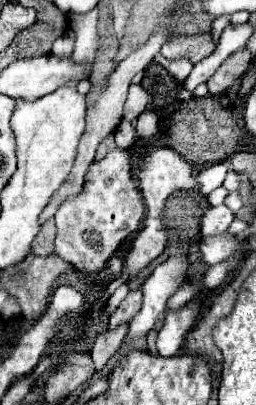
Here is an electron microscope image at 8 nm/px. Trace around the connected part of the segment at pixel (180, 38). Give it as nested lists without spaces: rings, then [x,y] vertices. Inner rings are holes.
[[[212,29],[206,31],[206,33],[200,33],[200,35],[176,35],[176,37],[170,37],[160,53],[168,59],[180,59],[180,57],[186,57],[190,59],[192,63],[198,63],[202,61],[204,57],[208,57],[210,53],[214,51],[214,39],[212,39]]]

